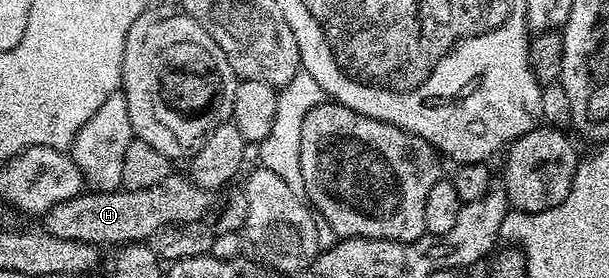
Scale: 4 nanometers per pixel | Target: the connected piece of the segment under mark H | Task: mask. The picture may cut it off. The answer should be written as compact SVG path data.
M169 173L158 185L130 191L94 191L81 193L70 201L55 203L42 216L43 230L54 237L62 237L66 241L82 241L93 243L95 247L104 249L119 248L125 243L142 243L151 240L166 225L175 223L198 223L210 209L212 195L202 189L187 174Z

